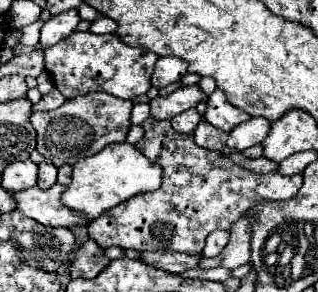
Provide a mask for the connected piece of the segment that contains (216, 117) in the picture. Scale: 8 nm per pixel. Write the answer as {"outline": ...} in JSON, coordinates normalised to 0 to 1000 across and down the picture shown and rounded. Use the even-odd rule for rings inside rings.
{"outline":[[[686,305],[654,332],[648,366],[654,366],[648,373],[648,414],[667,421],[673,435],[698,442],[698,449],[730,449],[742,428],[786,408],[786,394],[774,394],[774,380],[748,380],[711,339],[711,325],[698,325],[698,312],[686,312]]]}

